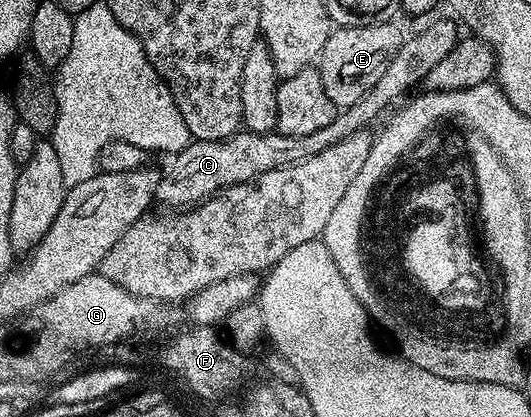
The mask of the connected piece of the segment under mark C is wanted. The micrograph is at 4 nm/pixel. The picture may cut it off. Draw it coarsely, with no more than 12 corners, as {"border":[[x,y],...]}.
{"border":[[454,20],[408,36],[385,75],[313,135],[192,140],[156,200],[186,211],[230,185],[362,134],[461,39]]}

